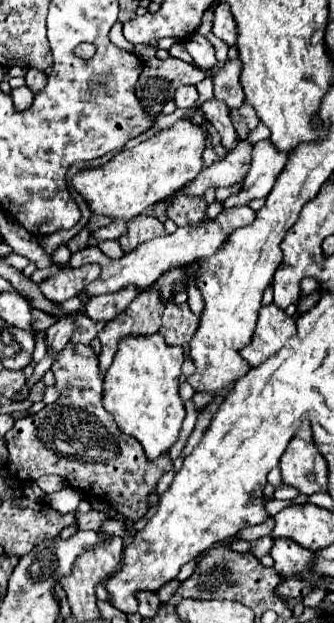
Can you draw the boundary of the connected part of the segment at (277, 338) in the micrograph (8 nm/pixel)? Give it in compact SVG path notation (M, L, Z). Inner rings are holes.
M274 303L262 305L250 347L244 347L240 355L250 363L250 367L256 367L258 363L274 355L282 347L282 343L294 335L294 331L294 317L288 317Z

